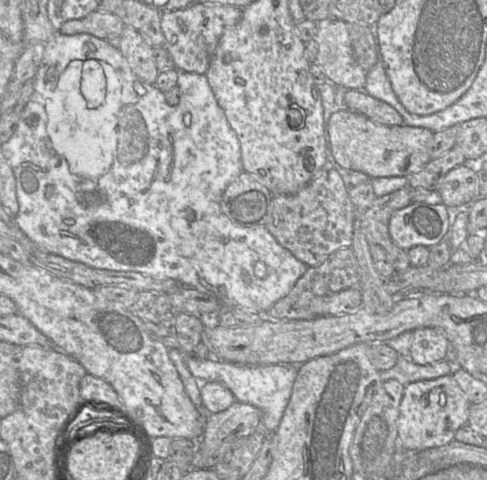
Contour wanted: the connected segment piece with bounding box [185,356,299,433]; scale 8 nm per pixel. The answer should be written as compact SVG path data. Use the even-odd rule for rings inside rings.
M185 356L185 362L190 373L200 383L222 383L233 393L237 401L258 408L262 414L261 428L266 433L273 433L279 426L290 400L299 367L293 364L240 365L217 358L197 359L191 356Z

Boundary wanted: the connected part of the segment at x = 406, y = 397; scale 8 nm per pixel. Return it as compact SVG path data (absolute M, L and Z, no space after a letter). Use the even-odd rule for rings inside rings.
M451 374L406 384L397 419L399 448L418 452L448 444L456 431L467 424L471 405Z

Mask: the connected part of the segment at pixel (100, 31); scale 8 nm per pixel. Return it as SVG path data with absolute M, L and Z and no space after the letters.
M93 11L86 17L78 20L69 20L62 24L60 33L75 35L86 33L99 39L120 37L124 23L116 14Z

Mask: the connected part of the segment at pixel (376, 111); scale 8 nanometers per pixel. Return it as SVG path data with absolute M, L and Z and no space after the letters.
M347 90L344 104L373 122L386 126L404 125L401 115L387 103L368 95L363 90Z

